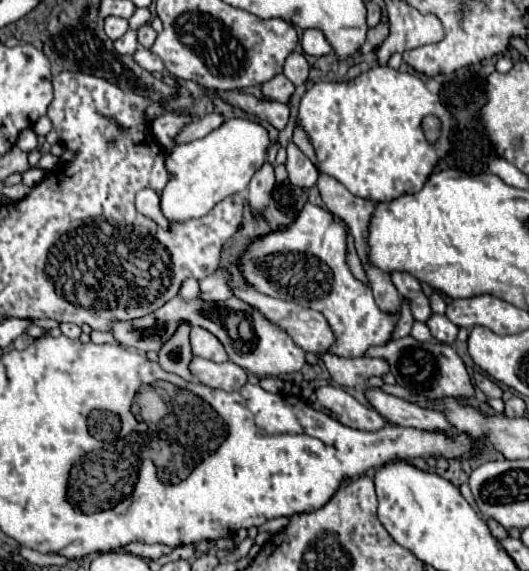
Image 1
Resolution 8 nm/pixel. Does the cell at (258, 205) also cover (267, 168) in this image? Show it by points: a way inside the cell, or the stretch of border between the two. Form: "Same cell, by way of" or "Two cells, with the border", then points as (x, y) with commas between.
Same cell, by way of (261, 190)

